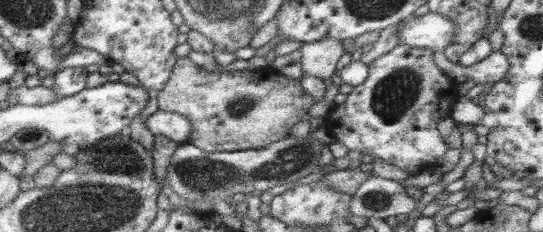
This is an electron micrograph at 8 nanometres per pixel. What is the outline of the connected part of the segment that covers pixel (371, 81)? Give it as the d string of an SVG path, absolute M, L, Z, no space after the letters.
M397 44L391 51L383 53L379 57L373 59L368 63L368 76L361 85L355 85L352 87L351 92L346 95L345 101L339 105L331 106L330 111L325 115L323 126L326 128L327 133L332 137L333 141L341 143L347 147L348 150L358 151L361 155L371 155L372 157L379 157L381 161L385 163L395 165L399 167L408 174L409 170L415 169L417 167L416 173L421 173L430 170L431 163L438 160L442 156L447 147L443 143L443 139L440 137L437 131L437 124L443 119L450 117L450 107L454 101L460 97L458 91L459 84L453 80L450 76L446 76L443 71L441 71L435 62L432 60L433 50L422 48L422 47L411 47L410 45Z

